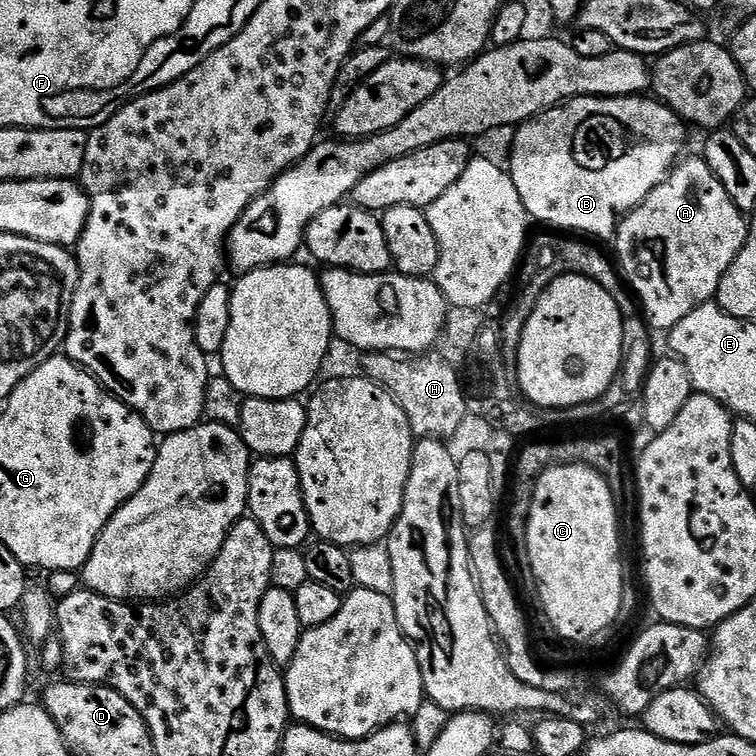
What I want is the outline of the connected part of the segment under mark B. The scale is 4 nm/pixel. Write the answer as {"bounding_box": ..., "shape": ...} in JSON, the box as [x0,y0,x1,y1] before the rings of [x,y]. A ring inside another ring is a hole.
{"bounding_box":[510,94,689,238],"shape":[[[648,94],[578,96],[546,109],[515,129],[516,141],[512,144],[510,163],[512,181],[514,186],[518,186],[518,194],[533,221],[541,220],[552,227],[549,229],[567,230],[588,238],[612,238],[620,227],[620,221],[647,198],[650,190],[667,178],[685,155],[687,131],[689,129],[674,110]]]}

